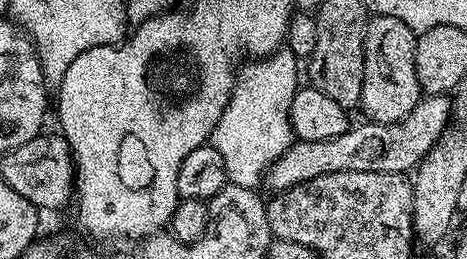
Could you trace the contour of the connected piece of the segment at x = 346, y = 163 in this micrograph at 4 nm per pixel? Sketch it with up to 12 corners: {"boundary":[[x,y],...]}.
{"boundary":[[448,96],[393,124],[296,140],[262,177],[269,193],[339,172],[411,173],[445,135]]}

